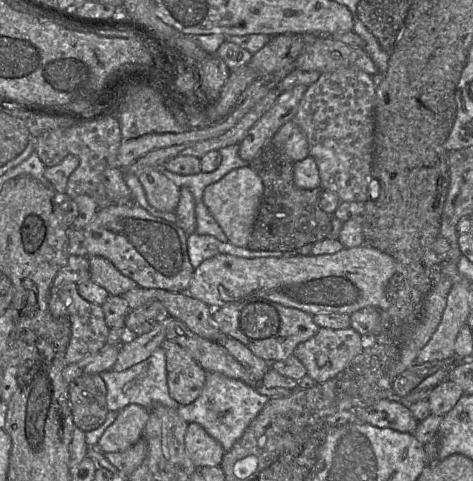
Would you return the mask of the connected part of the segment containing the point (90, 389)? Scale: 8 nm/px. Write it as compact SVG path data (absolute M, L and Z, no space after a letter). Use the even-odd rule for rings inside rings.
M84 374L68 385L74 424L84 432L100 427L108 413L106 384L100 374Z

